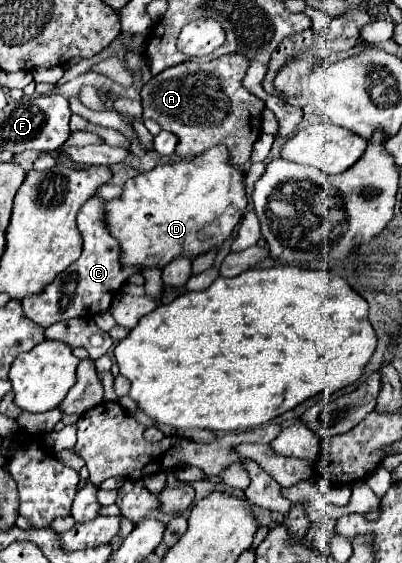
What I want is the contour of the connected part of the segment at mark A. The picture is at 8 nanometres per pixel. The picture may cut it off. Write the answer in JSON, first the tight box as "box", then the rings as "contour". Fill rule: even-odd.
{"box":[141,53,265,165],"contour":[[[227,53],[213,61],[199,63],[199,61],[185,61],[181,65],[169,67],[155,75],[151,81],[143,83],[141,87],[141,101],[143,101],[143,119],[151,119],[161,125],[161,129],[171,131],[179,137],[179,145],[175,155],[183,159],[197,157],[215,145],[225,145],[229,151],[229,163],[243,165],[251,157],[253,143],[261,135],[261,113],[265,103],[257,99],[243,87],[243,77],[249,69],[249,59],[241,53]]]}

